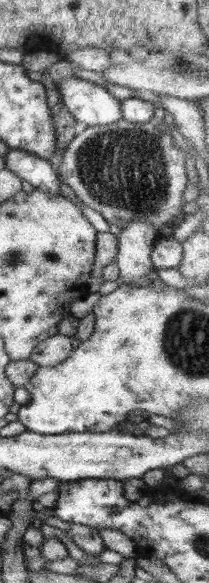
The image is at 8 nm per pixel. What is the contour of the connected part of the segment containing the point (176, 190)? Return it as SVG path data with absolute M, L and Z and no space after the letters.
M122 118L104 126L81 127L67 144L57 173L78 199L100 212L110 224L124 227L133 220L147 220L159 230L162 224L183 212L182 194L188 183L184 162L185 153L172 141L170 134L158 131L155 122L131 123Z

